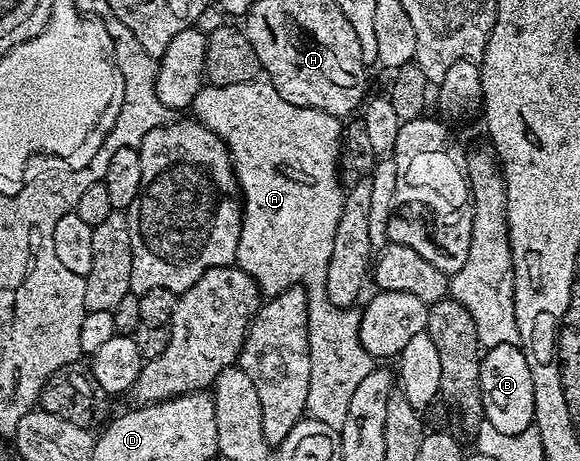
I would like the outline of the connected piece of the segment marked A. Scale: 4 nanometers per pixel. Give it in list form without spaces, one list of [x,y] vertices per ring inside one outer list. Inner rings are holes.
[[[262,79],[236,83],[235,85],[216,85],[207,84],[199,93],[198,98],[194,100],[192,106],[197,120],[201,121],[214,133],[218,134],[226,142],[227,149],[232,154],[234,162],[234,176],[240,182],[241,192],[244,194],[244,214],[242,217],[242,244],[239,248],[236,258],[238,268],[252,275],[252,279],[258,284],[259,290],[266,295],[275,295],[283,293],[286,289],[292,289],[298,286],[308,287],[308,315],[307,329],[310,330],[308,343],[310,344],[310,366],[312,375],[310,376],[310,386],[308,387],[308,403],[306,404],[306,413],[315,417],[320,423],[328,423],[328,427],[341,430],[344,419],[348,419],[348,407],[352,404],[352,394],[356,392],[356,387],[360,387],[360,382],[371,371],[376,368],[375,358],[370,356],[370,352],[362,345],[362,315],[357,308],[339,307],[328,296],[326,288],[326,269],[329,267],[330,256],[336,239],[336,229],[340,223],[342,214],[342,202],[344,200],[344,189],[338,186],[338,152],[339,155],[344,149],[344,125],[339,118],[331,113],[325,113],[319,109],[309,109],[288,103],[277,93],[273,85]]]

